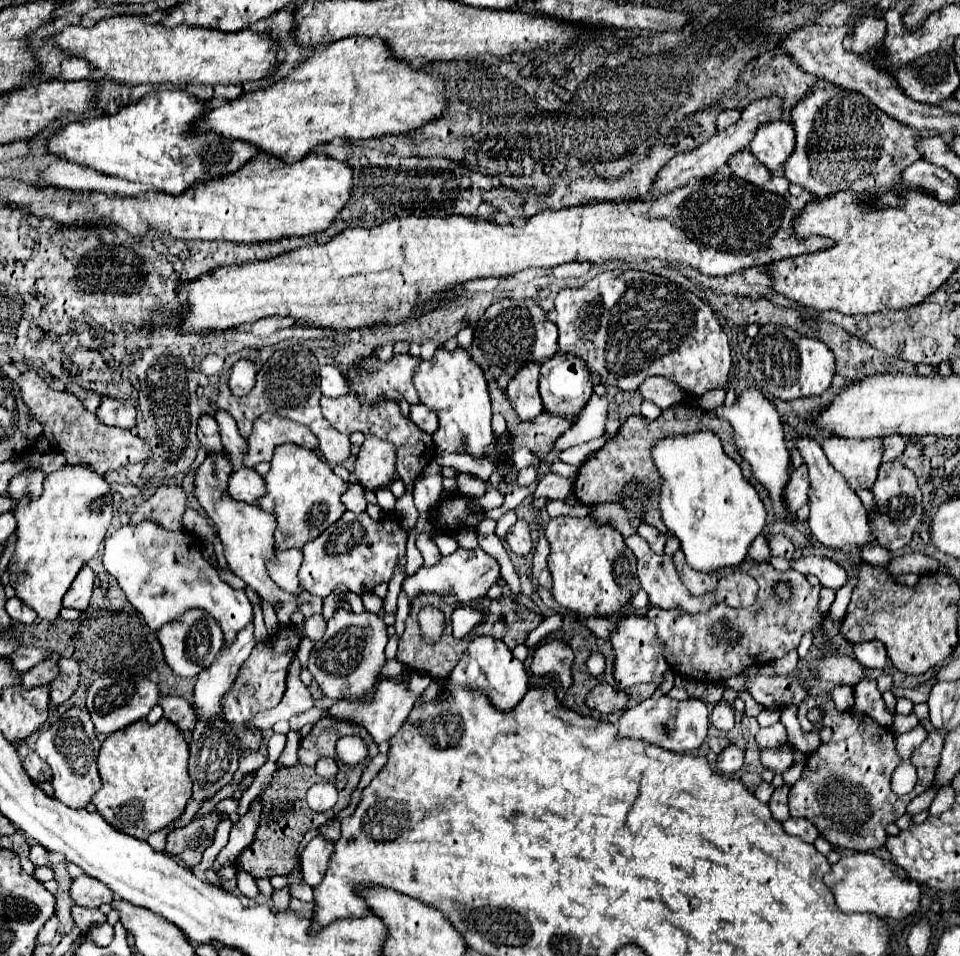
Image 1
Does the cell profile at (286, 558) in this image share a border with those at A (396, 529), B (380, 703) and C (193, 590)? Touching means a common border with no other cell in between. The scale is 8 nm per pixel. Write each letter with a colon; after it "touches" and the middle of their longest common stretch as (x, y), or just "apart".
A: touches (298, 571)
B: apart
C: apart

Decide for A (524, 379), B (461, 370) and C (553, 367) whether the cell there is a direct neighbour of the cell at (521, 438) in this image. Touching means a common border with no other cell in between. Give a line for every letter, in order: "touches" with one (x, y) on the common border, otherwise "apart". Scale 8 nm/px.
A: touches (516, 411)
B: touches (489, 398)
C: touches (558, 415)

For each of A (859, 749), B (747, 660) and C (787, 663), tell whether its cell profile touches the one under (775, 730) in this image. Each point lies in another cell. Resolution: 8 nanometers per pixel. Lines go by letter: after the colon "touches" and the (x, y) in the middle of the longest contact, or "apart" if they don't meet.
A: apart
B: apart
C: apart

